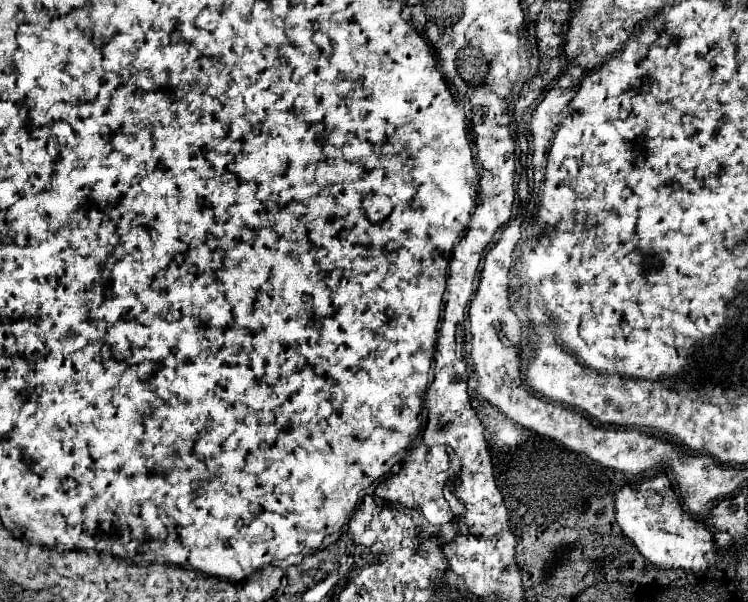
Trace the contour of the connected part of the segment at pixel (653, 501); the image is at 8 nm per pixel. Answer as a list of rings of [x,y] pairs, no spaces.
[[[664,473],[624,485],[614,493],[614,501],[618,525],[652,565],[704,571],[716,563],[716,533],[712,533],[708,525],[692,519],[682,509],[678,495]]]

